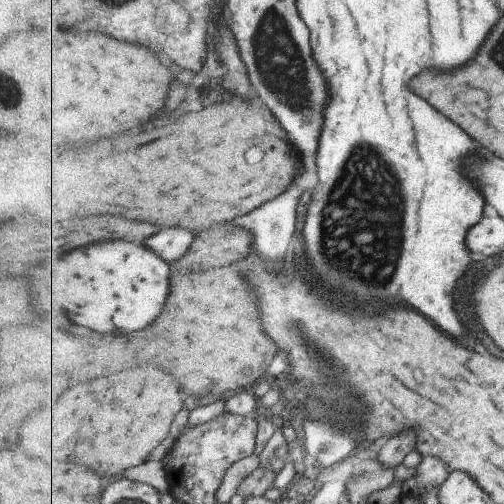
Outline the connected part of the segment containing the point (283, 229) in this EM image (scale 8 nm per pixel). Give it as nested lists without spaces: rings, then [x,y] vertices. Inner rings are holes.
[[[295,176],[290,188],[283,195],[277,196],[277,198],[263,205],[263,208],[256,209],[249,215],[235,220],[235,222],[223,225],[238,225],[248,229],[254,235],[256,241],[255,250],[259,252],[260,258],[273,269],[285,269],[285,264],[287,264],[291,254],[293,234],[297,230],[299,196],[301,196],[301,190],[297,186],[297,176]]]

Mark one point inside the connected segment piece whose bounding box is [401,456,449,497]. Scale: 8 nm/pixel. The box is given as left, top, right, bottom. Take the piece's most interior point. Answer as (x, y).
(432, 472)

